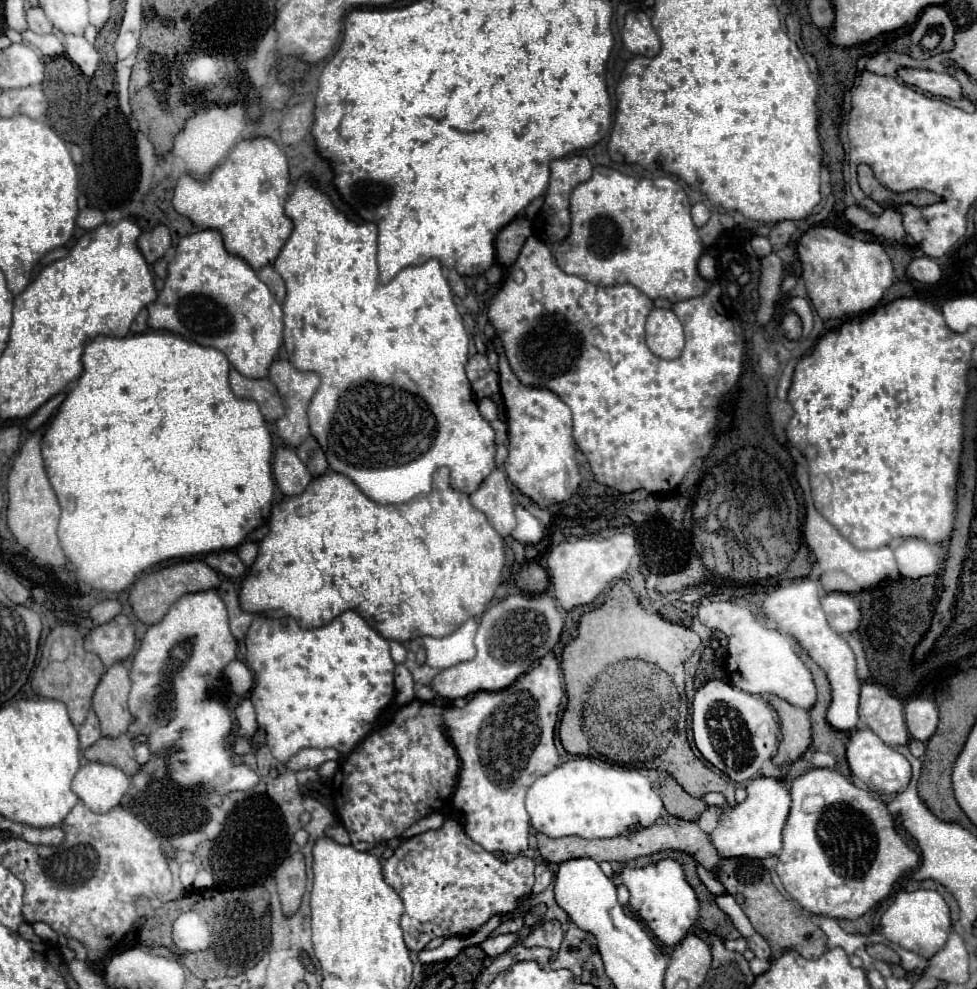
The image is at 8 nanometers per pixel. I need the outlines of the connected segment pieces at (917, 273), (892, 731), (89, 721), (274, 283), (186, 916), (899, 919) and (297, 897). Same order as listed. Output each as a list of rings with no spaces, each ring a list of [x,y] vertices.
[[[929,257],[913,259],[907,267],[907,273],[921,283],[939,283],[941,281],[941,267]]]
[[[873,683],[861,685],[859,719],[883,743],[891,747],[907,745],[911,739],[907,725],[905,725],[903,705],[879,685],[873,685]]]
[[[89,711],[85,723],[79,727],[79,741],[81,741],[81,747],[87,749],[89,745],[93,745],[97,739],[101,737],[101,727],[99,727],[99,719],[93,711]]]
[[[271,265],[263,267],[257,275],[259,275],[259,279],[269,287],[269,291],[273,293],[273,297],[275,297],[275,299],[277,299],[277,303],[281,305],[281,303],[283,303],[283,299],[285,299],[285,283],[283,283],[281,275],[279,275]]]
[[[181,913],[173,923],[173,943],[183,951],[205,951],[209,947],[209,925],[195,913]]]
[[[931,889],[901,891],[897,893],[889,909],[881,915],[881,933],[887,941],[931,959],[931,955],[935,955],[935,951],[939,951],[947,943],[947,937],[951,933],[949,907],[937,891]]]
[[[293,853],[275,869],[277,893],[285,915],[293,915],[299,909],[301,897],[305,893],[305,857],[303,853]]]

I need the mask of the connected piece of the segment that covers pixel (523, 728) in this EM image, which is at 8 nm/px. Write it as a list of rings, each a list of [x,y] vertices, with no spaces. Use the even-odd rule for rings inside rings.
[[[549,651],[539,665],[521,675],[511,687],[503,691],[477,691],[465,707],[451,706],[443,711],[443,723],[449,731],[453,747],[461,759],[459,779],[453,791],[453,805],[461,809],[467,817],[465,833],[487,851],[501,851],[519,855],[529,847],[529,815],[525,809],[525,793],[531,783],[553,771],[559,763],[559,753],[555,749],[555,725],[559,715],[559,705],[563,699],[561,667],[553,651]]]

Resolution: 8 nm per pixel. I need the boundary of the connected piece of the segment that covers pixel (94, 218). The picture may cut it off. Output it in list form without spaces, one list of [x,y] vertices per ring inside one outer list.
[[[93,207],[83,209],[83,211],[79,213],[79,217],[77,217],[77,225],[79,225],[81,229],[87,229],[87,231],[91,231],[91,229],[103,225],[103,223],[105,223],[105,215],[103,215],[103,211],[93,209]]]

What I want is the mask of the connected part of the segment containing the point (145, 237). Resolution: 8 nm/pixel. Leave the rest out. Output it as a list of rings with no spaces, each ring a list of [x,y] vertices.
[[[155,225],[151,231],[141,233],[141,237],[137,239],[137,247],[139,247],[139,251],[143,253],[143,257],[149,265],[155,263],[171,247],[169,229],[165,225]]]

